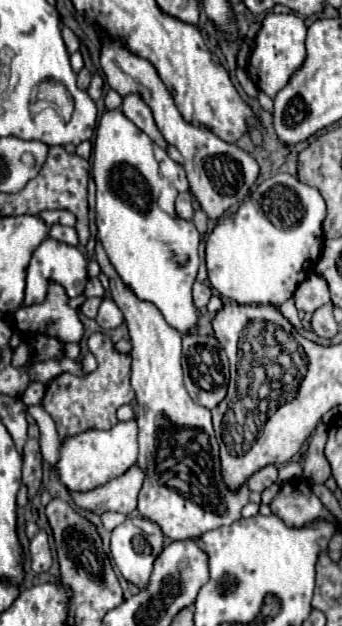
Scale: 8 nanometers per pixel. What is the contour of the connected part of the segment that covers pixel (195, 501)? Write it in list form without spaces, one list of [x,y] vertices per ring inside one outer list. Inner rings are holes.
[[[101,244],[95,246],[95,252],[101,272],[109,278],[111,296],[125,316],[133,344],[131,386],[137,394],[137,464],[147,474],[139,492],[139,514],[155,520],[169,540],[195,540],[203,532],[233,524],[241,518],[241,508],[249,502],[249,488],[243,484],[239,490],[229,490],[223,480],[211,412],[193,402],[183,384],[181,334],[165,322],[153,304],[141,302],[127,290],[115,268],[111,268]]]

